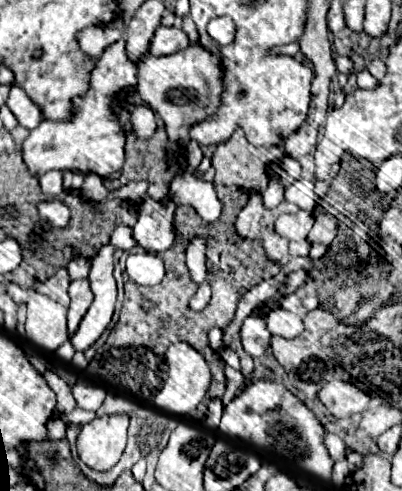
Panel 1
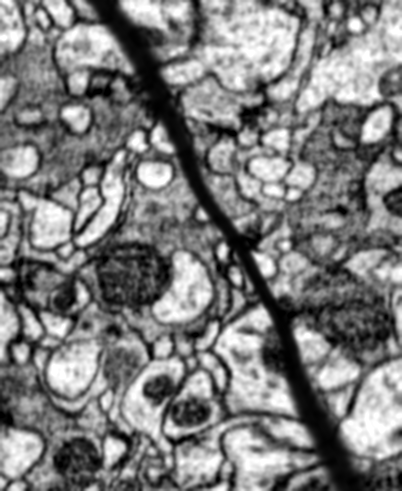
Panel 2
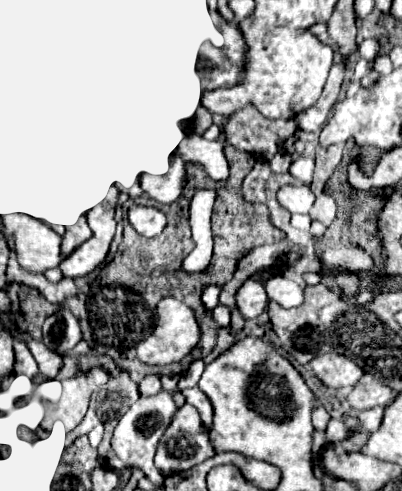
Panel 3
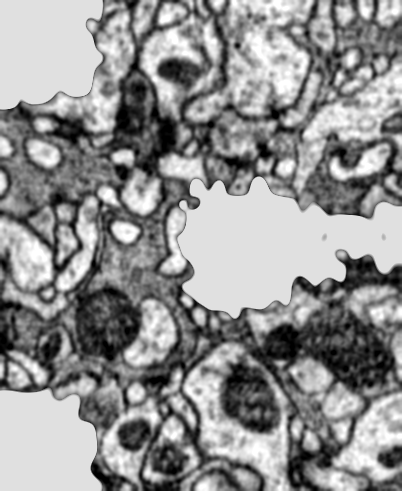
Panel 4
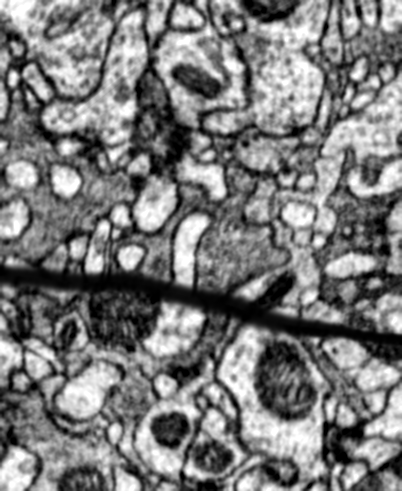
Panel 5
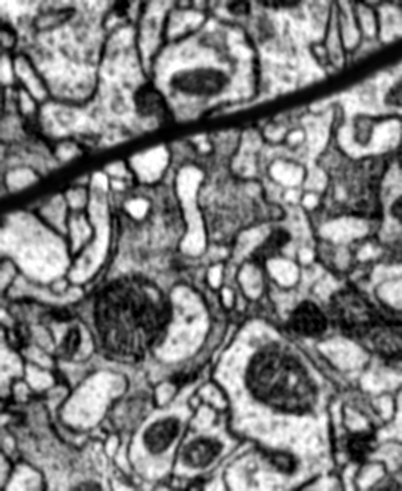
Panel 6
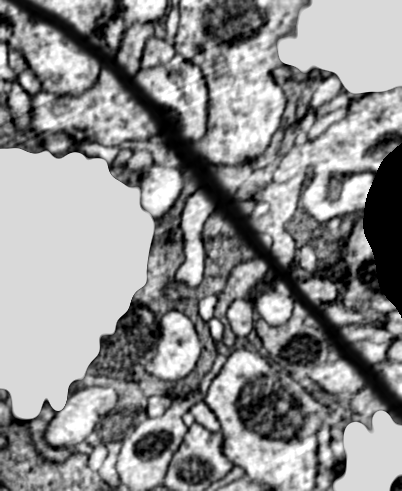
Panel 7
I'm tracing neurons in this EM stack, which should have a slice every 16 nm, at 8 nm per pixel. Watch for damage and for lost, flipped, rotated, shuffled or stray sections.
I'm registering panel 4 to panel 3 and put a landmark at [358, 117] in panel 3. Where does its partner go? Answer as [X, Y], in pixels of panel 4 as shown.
[339, 118]

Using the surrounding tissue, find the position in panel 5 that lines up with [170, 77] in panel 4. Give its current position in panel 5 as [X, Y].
[185, 83]

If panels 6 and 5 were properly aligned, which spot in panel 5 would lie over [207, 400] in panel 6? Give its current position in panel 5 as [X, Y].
[217, 403]

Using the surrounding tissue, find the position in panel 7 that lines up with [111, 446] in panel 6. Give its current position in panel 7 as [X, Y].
[97, 459]

